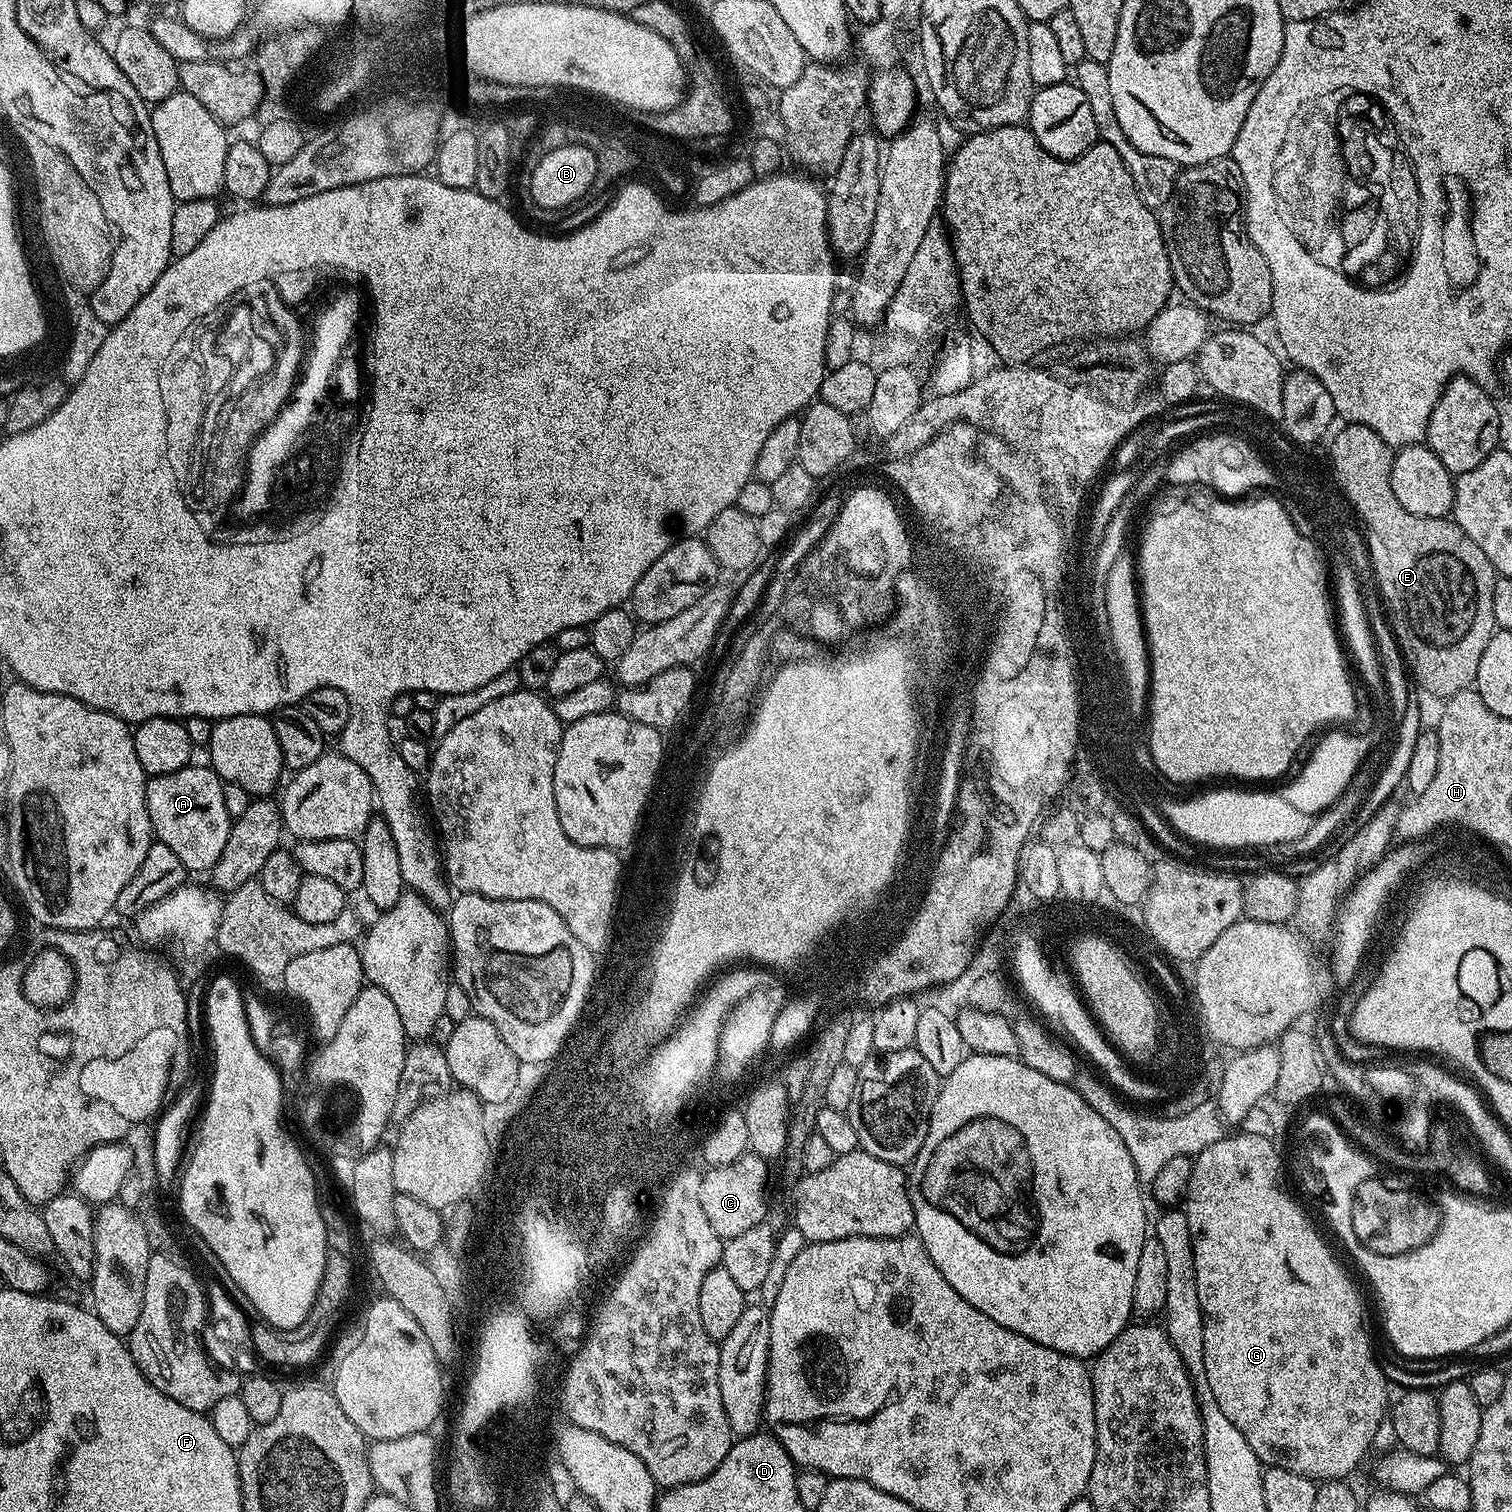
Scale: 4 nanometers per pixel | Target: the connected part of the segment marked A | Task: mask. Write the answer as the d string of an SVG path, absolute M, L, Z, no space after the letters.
M189 766L174 770L174 774L147 777L146 810L150 814L153 837L178 854L185 873L211 873L218 858L222 858L233 822L230 814L226 814L226 802L222 799L224 785L225 781L211 766Z

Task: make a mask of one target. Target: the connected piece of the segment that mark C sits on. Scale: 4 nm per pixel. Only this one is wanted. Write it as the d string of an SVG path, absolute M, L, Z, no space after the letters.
M745 1154L732 1164L710 1168L704 1183L702 1210L721 1240L738 1238L738 1234L750 1230L750 1226L765 1223L764 1191L768 1188L768 1168L769 1161L755 1154Z

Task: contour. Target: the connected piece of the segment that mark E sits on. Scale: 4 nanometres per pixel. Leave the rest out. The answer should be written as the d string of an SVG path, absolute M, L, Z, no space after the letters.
M1345 423L1343 427L1340 433L1337 431L1331 437L1330 451L1335 455L1336 470L1344 488L1355 504L1360 506L1354 516L1364 523L1362 533L1366 541L1366 555L1372 559L1376 584L1380 587L1378 596L1385 604L1383 607L1389 616L1407 675L1421 693L1429 692L1439 698L1472 688L1478 674L1478 662L1482 662L1486 645L1498 631L1494 622L1494 582L1498 574L1490 558L1478 550L1478 546L1458 527L1455 520L1418 518L1398 502L1391 489L1392 445L1378 438L1370 426Z

